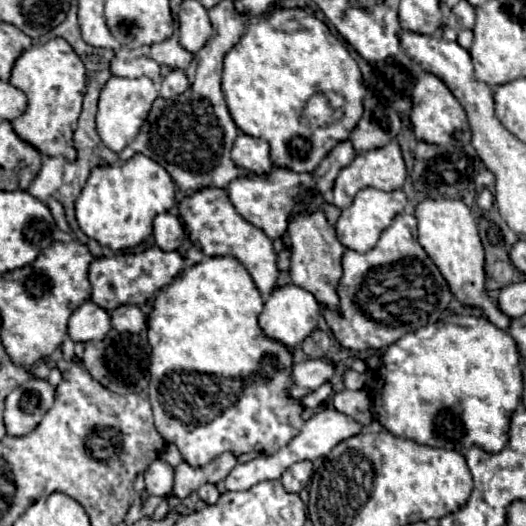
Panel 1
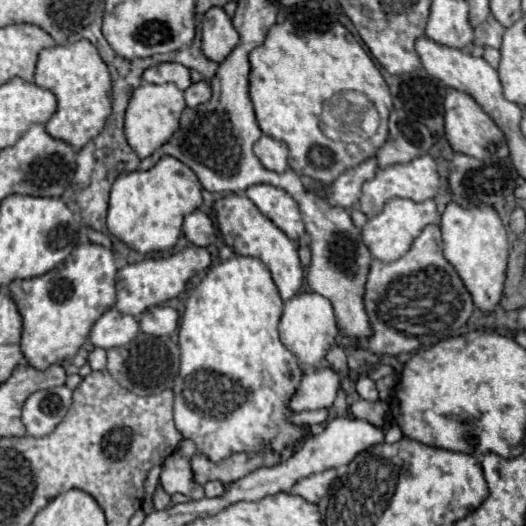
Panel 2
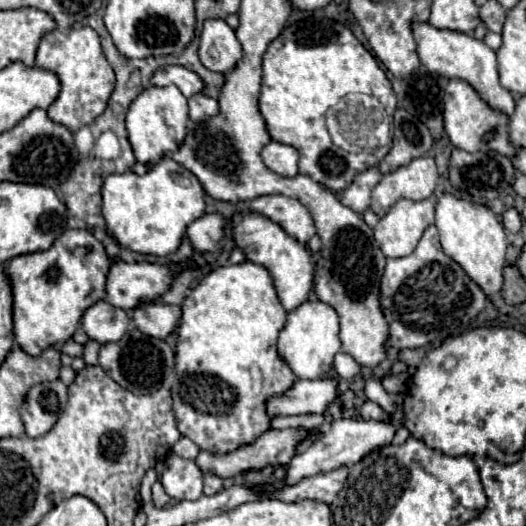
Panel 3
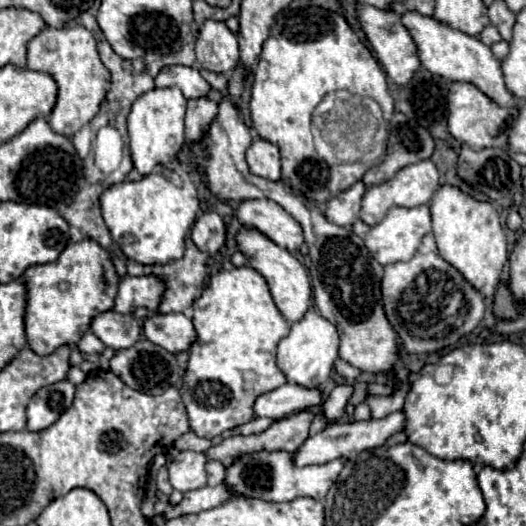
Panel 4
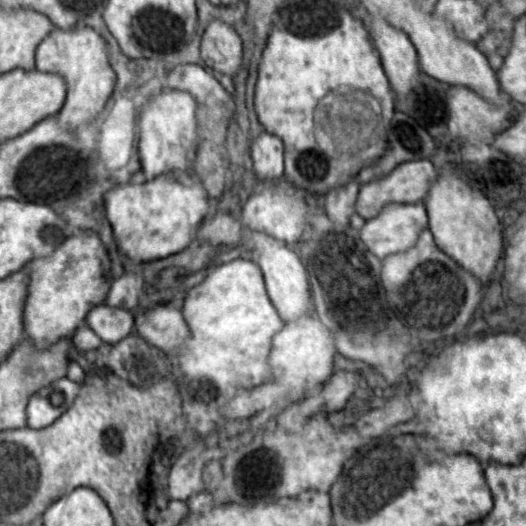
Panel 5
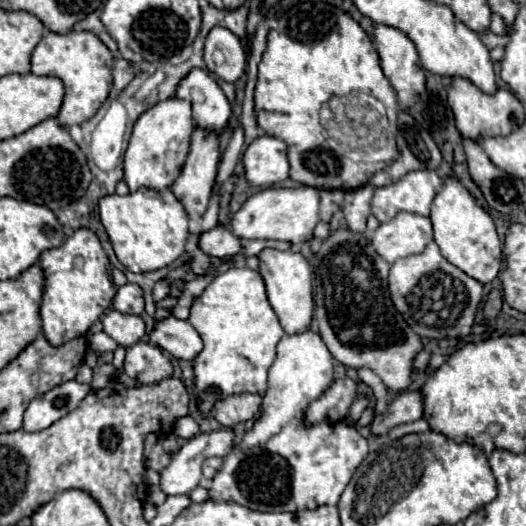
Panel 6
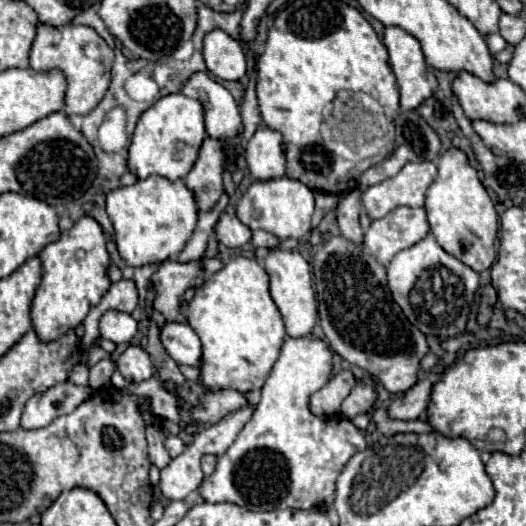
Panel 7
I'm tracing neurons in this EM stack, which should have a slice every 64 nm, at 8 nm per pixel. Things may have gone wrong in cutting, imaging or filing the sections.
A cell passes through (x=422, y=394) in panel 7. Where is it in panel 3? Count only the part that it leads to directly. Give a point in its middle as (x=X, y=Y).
(x=348, y=443)

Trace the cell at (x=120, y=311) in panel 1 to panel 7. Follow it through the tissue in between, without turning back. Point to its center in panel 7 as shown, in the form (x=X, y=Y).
(x=183, y=344)

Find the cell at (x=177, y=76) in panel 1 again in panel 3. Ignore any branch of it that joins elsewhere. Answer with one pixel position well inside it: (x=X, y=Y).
(x=203, y=106)

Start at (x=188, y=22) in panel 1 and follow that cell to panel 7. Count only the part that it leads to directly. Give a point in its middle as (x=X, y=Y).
(x=223, y=55)

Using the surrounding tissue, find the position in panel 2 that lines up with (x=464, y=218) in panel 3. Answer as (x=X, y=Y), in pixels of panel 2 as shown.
(x=470, y=220)

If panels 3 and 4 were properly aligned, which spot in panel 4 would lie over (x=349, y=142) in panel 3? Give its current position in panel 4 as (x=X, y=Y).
(x=335, y=148)

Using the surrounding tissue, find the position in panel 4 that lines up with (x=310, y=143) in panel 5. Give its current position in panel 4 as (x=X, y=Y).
(x=308, y=150)

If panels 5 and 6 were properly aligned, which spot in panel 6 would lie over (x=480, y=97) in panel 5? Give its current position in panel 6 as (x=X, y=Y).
(x=480, y=94)

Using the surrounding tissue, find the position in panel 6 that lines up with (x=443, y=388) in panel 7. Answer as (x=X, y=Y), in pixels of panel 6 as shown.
(x=445, y=384)

